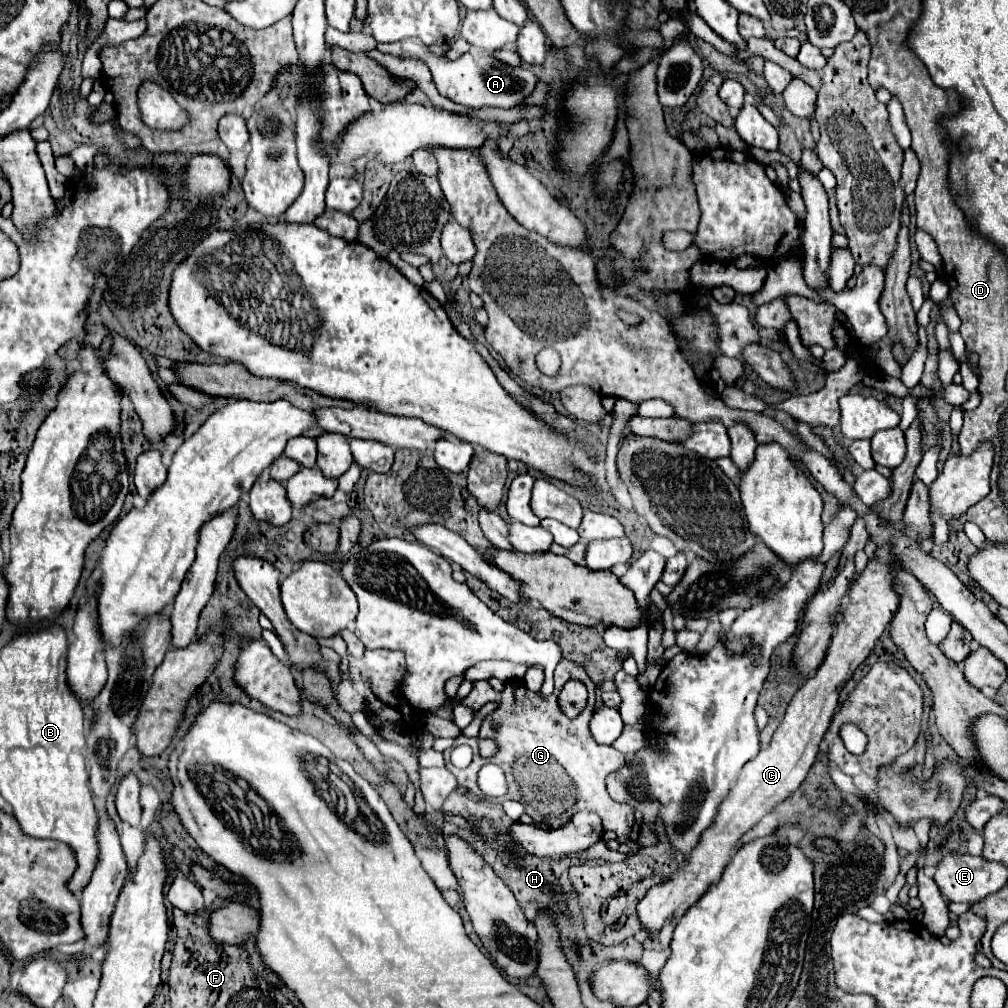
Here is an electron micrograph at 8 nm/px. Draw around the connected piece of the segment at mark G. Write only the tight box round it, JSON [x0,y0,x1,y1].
[446,662,634,842]

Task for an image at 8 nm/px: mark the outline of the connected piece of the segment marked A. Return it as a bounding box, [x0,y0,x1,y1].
[378,38,536,108]

